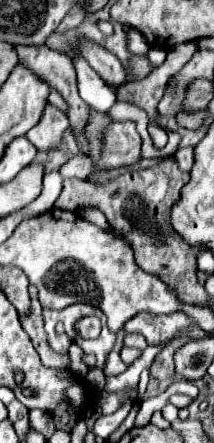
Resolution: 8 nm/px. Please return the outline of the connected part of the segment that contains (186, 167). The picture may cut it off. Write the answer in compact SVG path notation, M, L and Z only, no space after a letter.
M183 147L175 153L175 159L183 171L191 171L193 167L193 147Z

